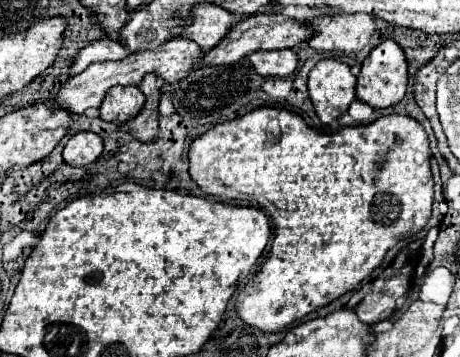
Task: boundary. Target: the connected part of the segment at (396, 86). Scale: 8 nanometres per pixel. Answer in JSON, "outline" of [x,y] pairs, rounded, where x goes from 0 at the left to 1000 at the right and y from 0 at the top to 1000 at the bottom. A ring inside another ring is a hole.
{"outline":[[[854,112],[828,118],[789,168],[785,202],[776,213],[776,275],[811,303],[846,303],[872,286],[885,252],[885,168],[872,129]]]}

